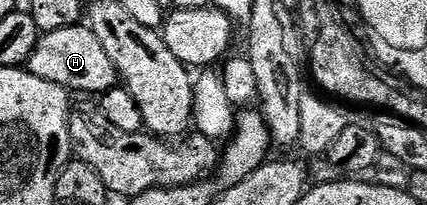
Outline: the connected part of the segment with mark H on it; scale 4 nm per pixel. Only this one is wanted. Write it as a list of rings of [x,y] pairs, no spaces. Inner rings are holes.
[[[82,23],[41,34],[36,51],[30,56],[28,68],[32,75],[36,75],[36,79],[48,79],[48,83],[56,83],[75,94],[101,95],[115,88],[120,81],[118,68],[112,59],[108,59],[108,51],[100,47],[100,39],[96,39],[94,32]]]

